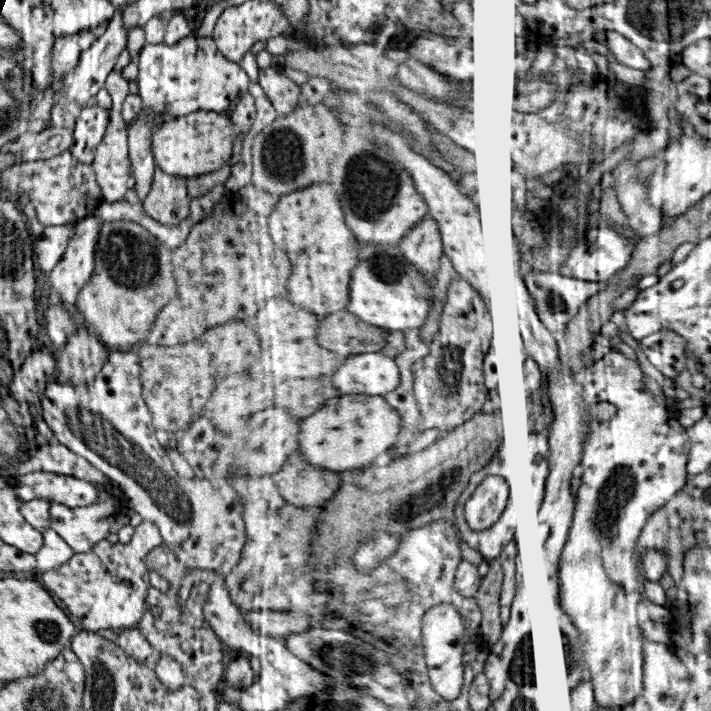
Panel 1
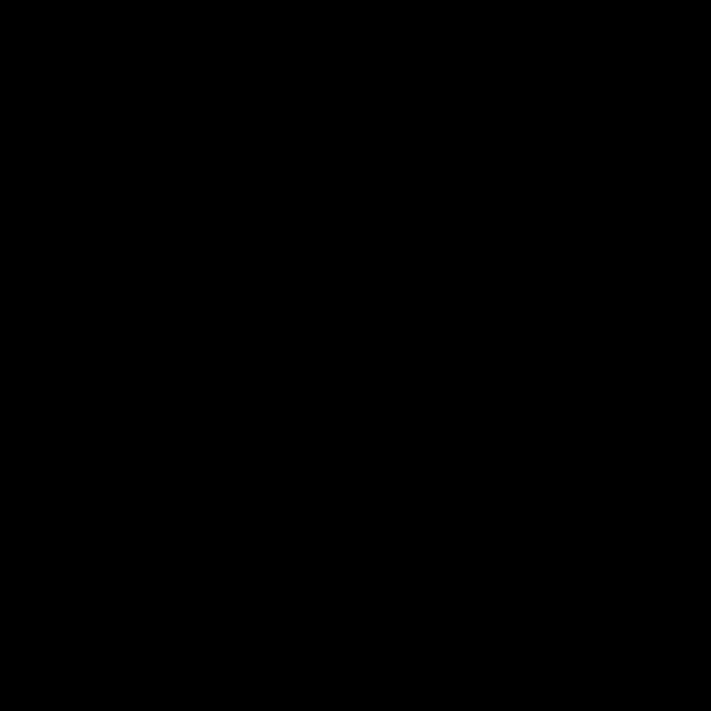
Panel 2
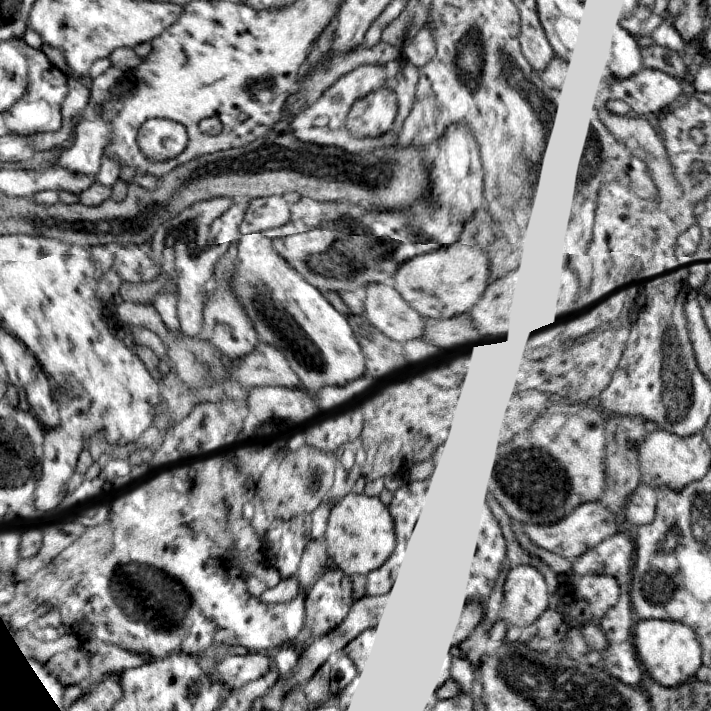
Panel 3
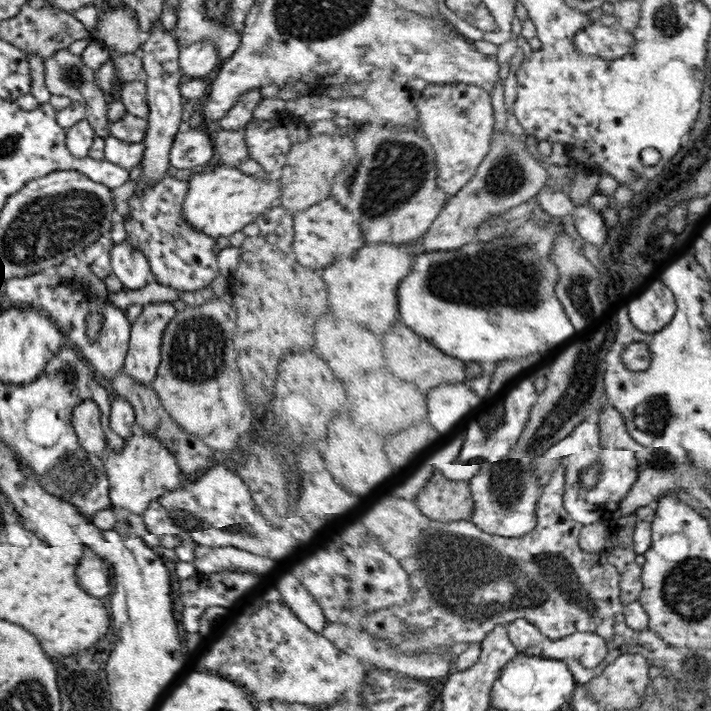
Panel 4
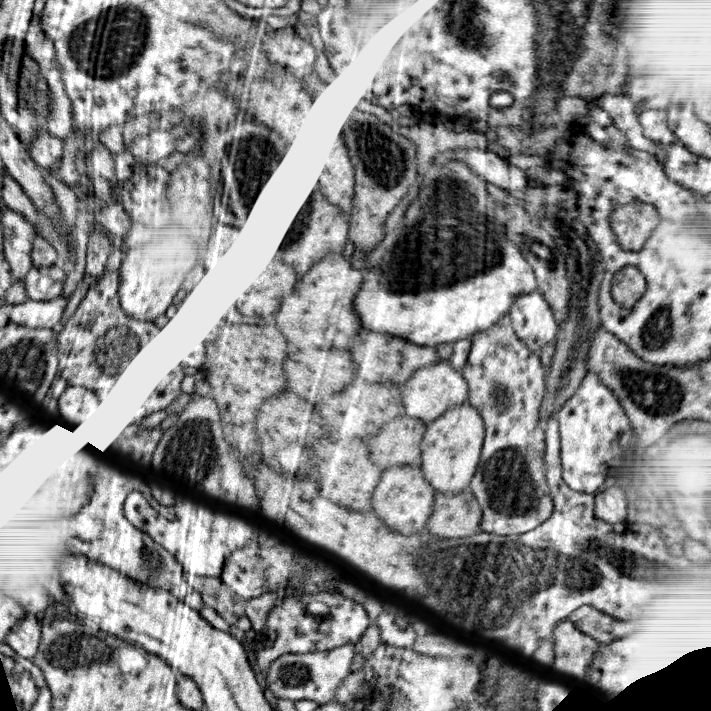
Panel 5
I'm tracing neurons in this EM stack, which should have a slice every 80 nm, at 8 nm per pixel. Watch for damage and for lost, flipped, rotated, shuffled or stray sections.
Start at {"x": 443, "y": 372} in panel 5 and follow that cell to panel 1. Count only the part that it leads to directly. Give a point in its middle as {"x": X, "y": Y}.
{"x": 372, "y": 374}

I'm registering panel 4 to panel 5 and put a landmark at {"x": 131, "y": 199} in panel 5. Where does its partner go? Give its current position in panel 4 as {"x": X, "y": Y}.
{"x": 251, "y": 134}

